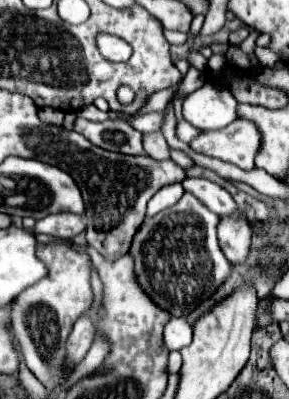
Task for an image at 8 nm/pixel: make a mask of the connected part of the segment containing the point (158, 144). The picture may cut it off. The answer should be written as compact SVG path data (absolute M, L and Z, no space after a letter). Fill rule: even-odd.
M147 134L147 136L143 136L143 146L145 146L147 156L151 156L155 160L167 160L169 154L171 154L171 148L165 142L163 134Z

